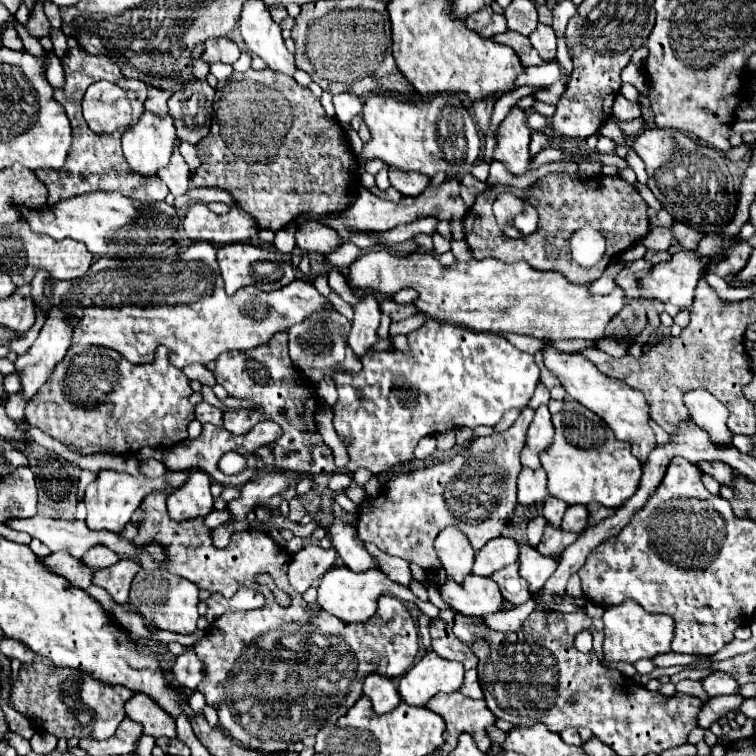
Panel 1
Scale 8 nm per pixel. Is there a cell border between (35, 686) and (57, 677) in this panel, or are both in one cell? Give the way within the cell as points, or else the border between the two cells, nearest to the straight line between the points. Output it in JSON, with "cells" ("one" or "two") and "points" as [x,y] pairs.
{"cells":"one","points":[[45,676]]}

